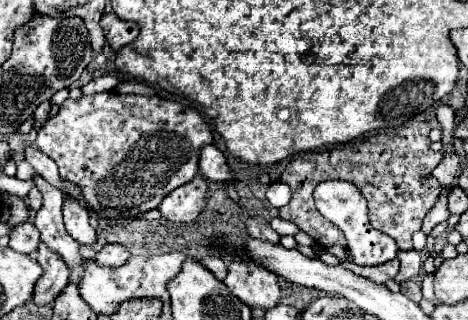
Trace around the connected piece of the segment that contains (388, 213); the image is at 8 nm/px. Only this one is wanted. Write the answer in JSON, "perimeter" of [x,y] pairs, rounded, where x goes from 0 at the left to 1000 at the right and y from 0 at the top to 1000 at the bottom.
{"perimeter":[[[882,372],[863,394],[823,403],[731,463],[628,488],[598,550],[598,563],[615,575],[624,600],[620,631],[594,656],[598,681],[628,694],[645,725],[667,738],[679,769],[739,769],[739,744],[726,713],[718,713],[675,656],[667,619],[675,575],[701,556],[739,563],[765,575],[765,594],[786,625],[786,681],[795,713],[838,738],[855,781],[880,781],[880,731],[897,719],[910,663],[940,606],[940,575],[932,556],[923,556],[923,531],[940,513],[944,475],[927,475],[919,463],[915,413],[915,388]]]}

